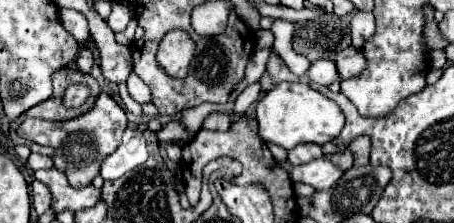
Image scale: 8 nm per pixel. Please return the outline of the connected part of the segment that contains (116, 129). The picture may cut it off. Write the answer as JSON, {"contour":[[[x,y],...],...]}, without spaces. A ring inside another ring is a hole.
{"contour":[[[101,93],[95,109],[91,109],[87,115],[81,115],[73,121],[45,121],[45,119],[25,119],[17,127],[17,135],[29,141],[35,141],[39,145],[51,145],[55,149],[53,165],[61,169],[71,185],[89,185],[95,175],[99,175],[99,165],[103,157],[113,153],[117,145],[121,145],[121,135],[127,127],[127,115],[123,107],[109,95]]]}

